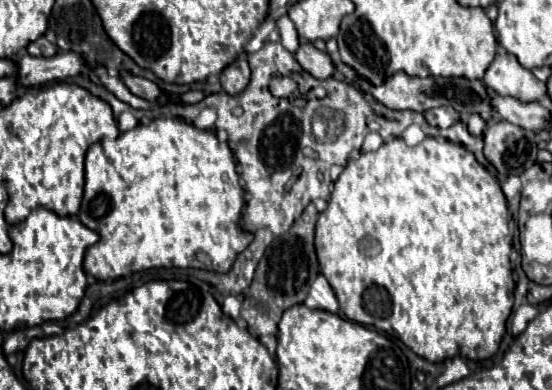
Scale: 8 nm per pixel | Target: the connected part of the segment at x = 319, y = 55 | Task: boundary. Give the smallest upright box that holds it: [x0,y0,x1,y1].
[294,42,334,80]

